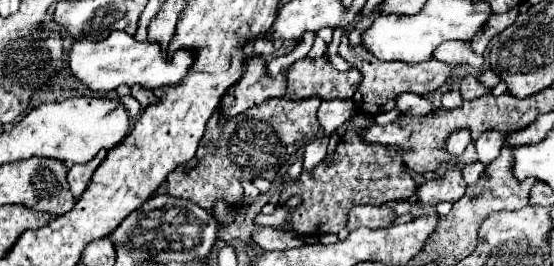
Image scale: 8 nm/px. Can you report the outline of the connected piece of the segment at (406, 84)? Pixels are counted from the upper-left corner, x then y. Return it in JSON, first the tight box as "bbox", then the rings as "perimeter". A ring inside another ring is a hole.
{"bbox":[338,45,454,109],"perimeter":[[[350,45],[350,51],[338,51],[338,55],[362,73],[364,79],[358,89],[362,95],[362,101],[368,105],[374,105],[374,107],[384,107],[384,109],[394,107],[398,95],[402,95],[406,91],[426,95],[430,91],[440,89],[454,73],[454,65],[436,61],[436,59],[426,61],[426,65],[406,65],[404,61],[388,61],[386,63],[386,61],[380,61],[378,57],[374,57],[364,45]]]}

